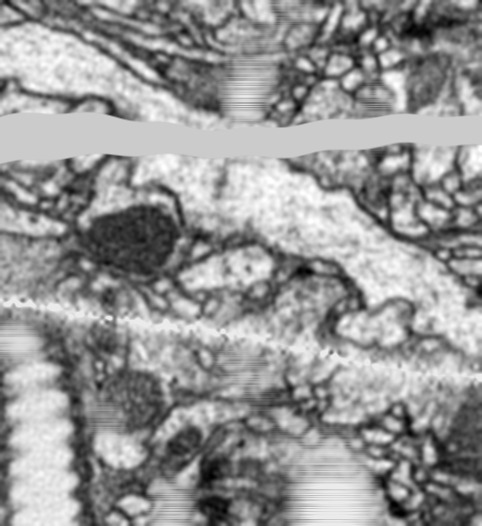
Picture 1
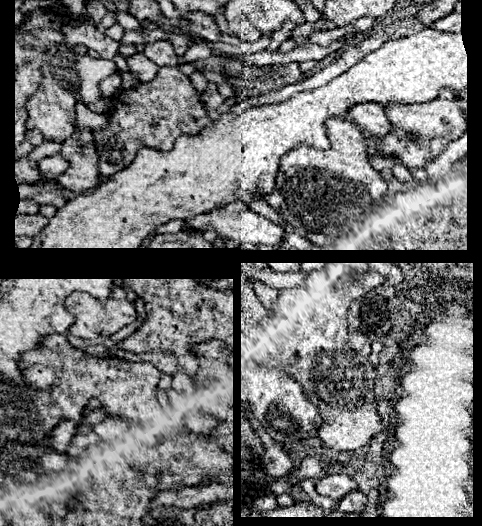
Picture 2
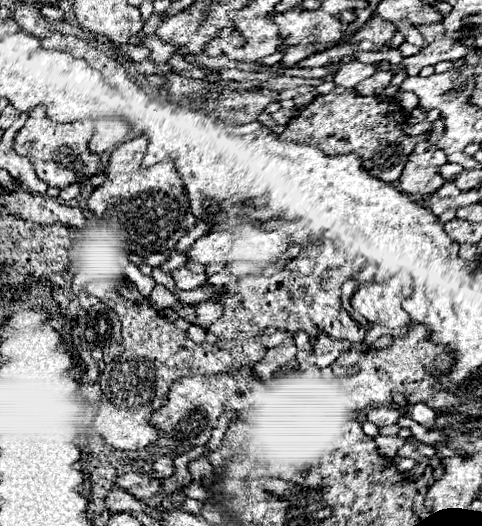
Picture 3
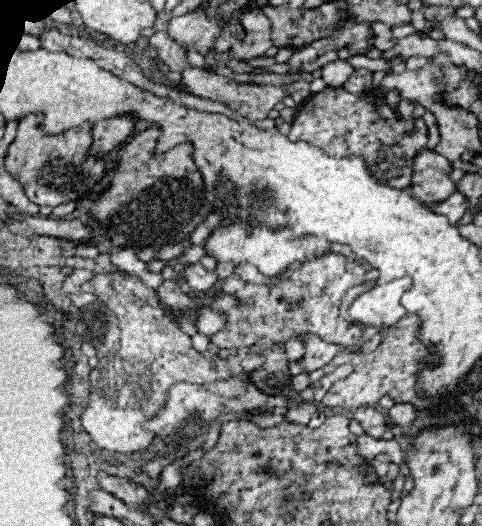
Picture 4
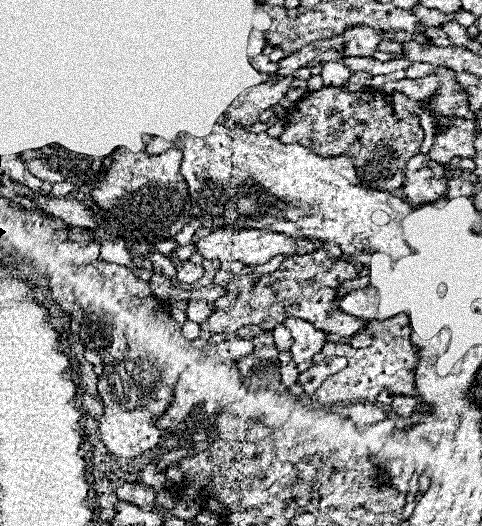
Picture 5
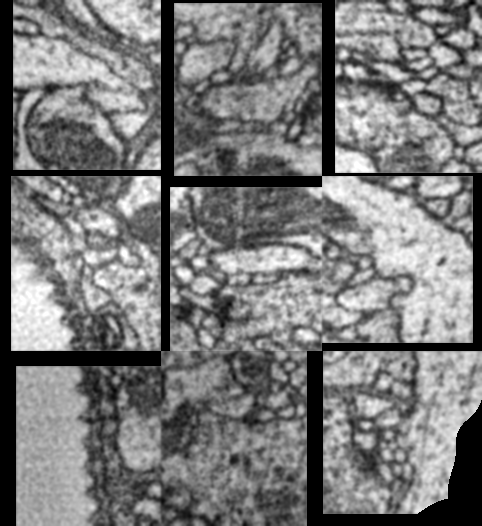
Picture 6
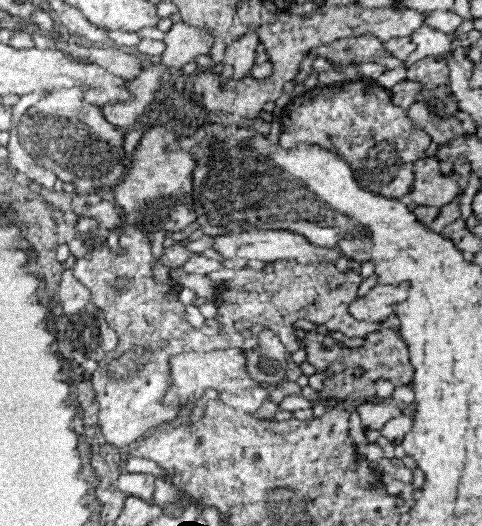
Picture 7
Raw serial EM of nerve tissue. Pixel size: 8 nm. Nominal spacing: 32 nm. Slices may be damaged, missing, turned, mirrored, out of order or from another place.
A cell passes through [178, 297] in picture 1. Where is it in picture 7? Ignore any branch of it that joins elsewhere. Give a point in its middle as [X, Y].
[199, 265]

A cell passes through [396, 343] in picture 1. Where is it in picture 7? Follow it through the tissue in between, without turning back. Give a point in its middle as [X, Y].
[379, 304]

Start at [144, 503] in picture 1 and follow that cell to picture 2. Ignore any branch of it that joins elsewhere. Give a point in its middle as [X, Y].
[337, 487]

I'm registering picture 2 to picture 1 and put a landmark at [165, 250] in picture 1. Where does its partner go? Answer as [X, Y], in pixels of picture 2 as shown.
[293, 208]

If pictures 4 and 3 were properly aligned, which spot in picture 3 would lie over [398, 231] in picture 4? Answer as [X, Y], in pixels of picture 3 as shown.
[380, 223]

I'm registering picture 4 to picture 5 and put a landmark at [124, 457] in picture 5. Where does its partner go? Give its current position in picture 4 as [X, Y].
[111, 450]

